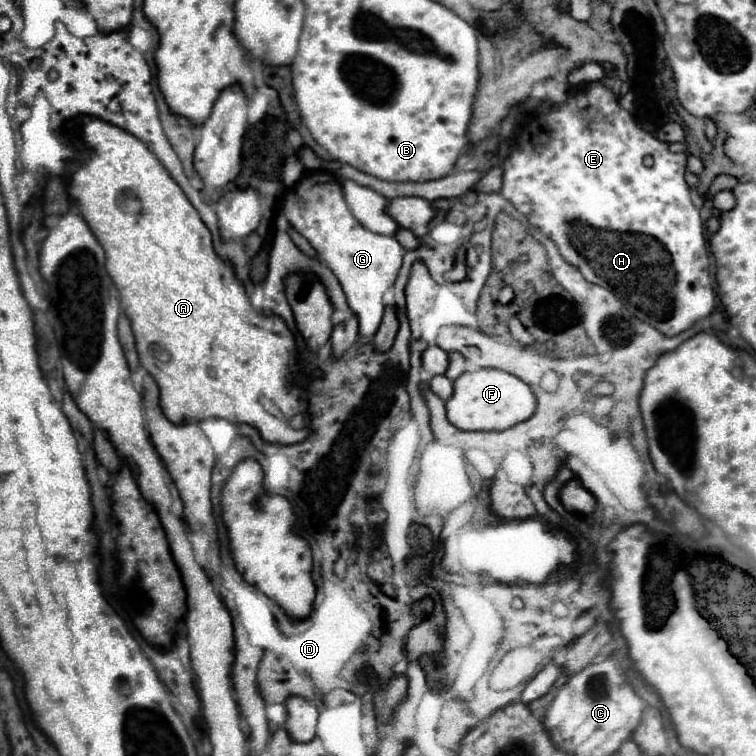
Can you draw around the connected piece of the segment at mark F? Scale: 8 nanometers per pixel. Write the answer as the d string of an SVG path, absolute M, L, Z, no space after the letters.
M501 369L467 371L453 381L453 397L445 403L447 419L463 431L501 431L527 421L535 411L535 395L511 373Z

